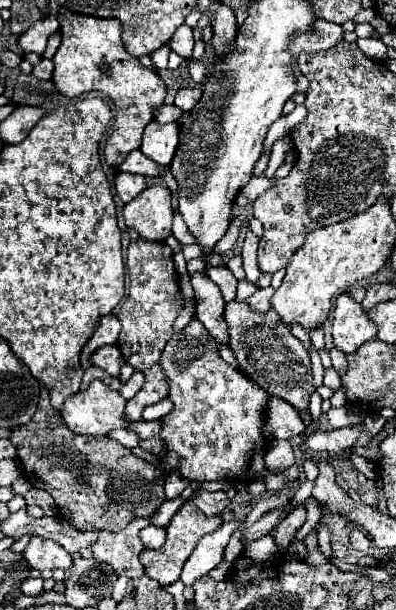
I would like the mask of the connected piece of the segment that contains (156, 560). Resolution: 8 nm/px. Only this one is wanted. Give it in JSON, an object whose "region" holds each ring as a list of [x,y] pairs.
{"region":[[[188,499],[188,501],[180,507],[180,511],[174,515],[172,523],[168,525],[164,547],[154,549],[154,551],[152,551],[152,549],[144,549],[144,551],[142,551],[140,563],[144,565],[146,575],[148,575],[150,579],[158,581],[162,587],[178,581],[178,577],[180,577],[180,573],[182,573],[182,567],[184,567],[186,559],[190,557],[190,553],[194,551],[198,539],[204,537],[204,535],[208,535],[208,533],[212,533],[212,531],[216,531],[220,525],[222,525],[222,517],[220,517],[220,515],[208,517],[208,515],[204,515],[204,513],[192,503],[192,499]]]}

